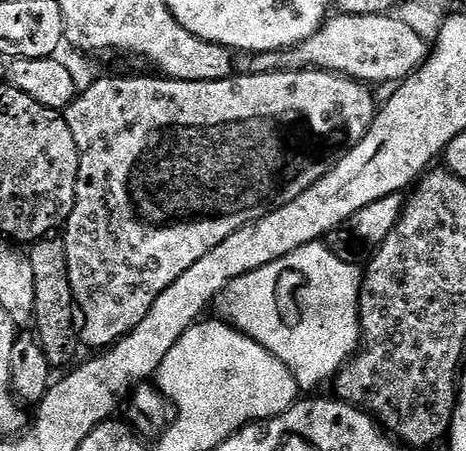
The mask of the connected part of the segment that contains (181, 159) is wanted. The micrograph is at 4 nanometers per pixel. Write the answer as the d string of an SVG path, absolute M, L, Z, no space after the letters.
M273 71L256 75L253 73L235 73L228 79L220 81L180 81L150 75L122 75L119 79L98 79L90 88L83 90L64 109L68 129L72 129L72 137L76 137L80 157L80 169L76 181L76 197L74 208L64 228L64 238L68 249L68 273L72 281L74 301L78 304L80 316L80 339L94 349L105 349L114 346L136 329L140 321L152 309L156 297L180 277L204 253L216 249L224 237L232 237L236 229L249 223L255 223L260 217L288 205L288 201L296 201L304 189L312 189L320 177L327 175L339 163L350 148L357 145L364 133L372 125L376 114L376 102L369 86L348 79L344 75L336 75L333 71Z

